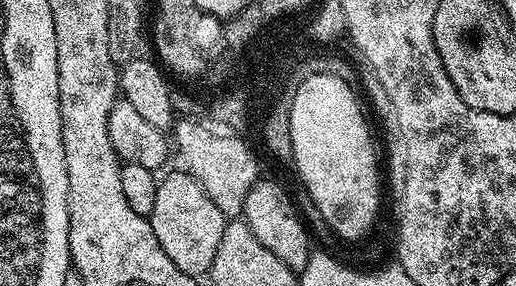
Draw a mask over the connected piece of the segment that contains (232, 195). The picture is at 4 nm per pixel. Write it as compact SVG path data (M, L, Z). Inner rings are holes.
M178 120L173 126L173 145L179 148L182 168L190 177L197 179L197 183L201 183L205 195L217 203L217 211L221 211L228 219L238 218L243 212L249 191L260 180L260 158L247 153L237 141L211 136L211 133L197 125L182 125Z

